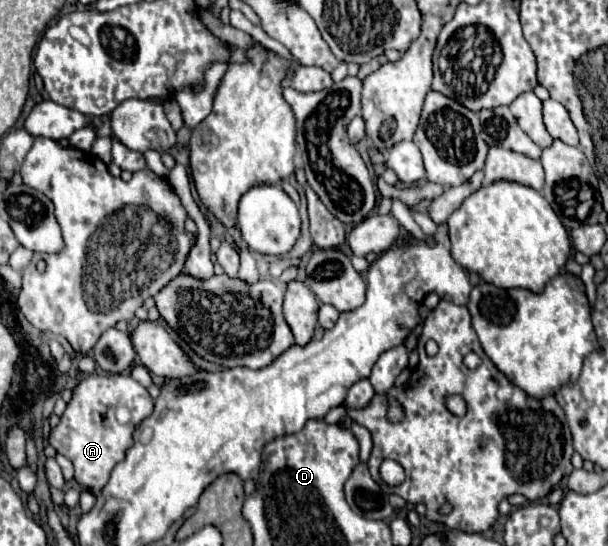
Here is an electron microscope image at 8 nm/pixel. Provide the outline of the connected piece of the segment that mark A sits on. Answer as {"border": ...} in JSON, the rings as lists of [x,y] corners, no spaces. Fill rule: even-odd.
{"border":[[[91,374],[85,376],[75,388],[73,398],[67,404],[67,410],[61,416],[57,428],[49,434],[49,444],[69,458],[75,466],[75,480],[95,494],[109,482],[109,474],[121,458],[125,458],[125,450],[133,444],[133,430],[153,412],[153,398],[151,394],[135,382],[131,376],[125,374]],[[115,412],[123,412],[123,422],[117,418]]]}

